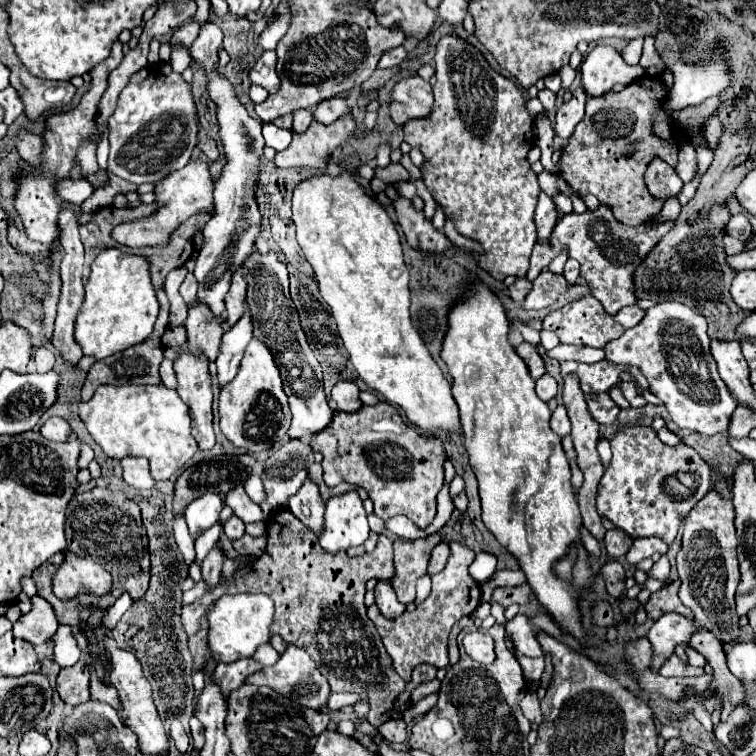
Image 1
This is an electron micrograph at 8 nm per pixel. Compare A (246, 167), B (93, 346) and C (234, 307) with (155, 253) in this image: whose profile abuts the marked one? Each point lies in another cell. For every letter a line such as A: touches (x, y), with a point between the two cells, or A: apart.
A: touches (206, 221)
B: touches (149, 269)
C: apart

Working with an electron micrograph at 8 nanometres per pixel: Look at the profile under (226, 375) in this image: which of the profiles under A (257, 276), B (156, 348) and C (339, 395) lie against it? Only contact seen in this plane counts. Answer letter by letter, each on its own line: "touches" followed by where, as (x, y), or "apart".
A: touches (252, 321)
B: apart
C: apart

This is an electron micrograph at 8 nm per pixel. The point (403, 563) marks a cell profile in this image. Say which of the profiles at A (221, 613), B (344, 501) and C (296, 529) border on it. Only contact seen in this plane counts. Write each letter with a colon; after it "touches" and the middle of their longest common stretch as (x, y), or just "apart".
A: apart
B: apart
C: touches (393, 560)

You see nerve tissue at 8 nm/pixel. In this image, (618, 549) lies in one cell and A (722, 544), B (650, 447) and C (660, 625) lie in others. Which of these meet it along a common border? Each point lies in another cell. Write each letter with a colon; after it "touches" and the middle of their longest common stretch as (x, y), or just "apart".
A: apart
B: touches (625, 533)
C: apart

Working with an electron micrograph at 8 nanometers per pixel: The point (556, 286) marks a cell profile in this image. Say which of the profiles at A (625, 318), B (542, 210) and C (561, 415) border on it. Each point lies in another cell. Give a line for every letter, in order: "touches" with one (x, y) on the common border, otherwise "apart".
A: apart
B: apart
C: apart

